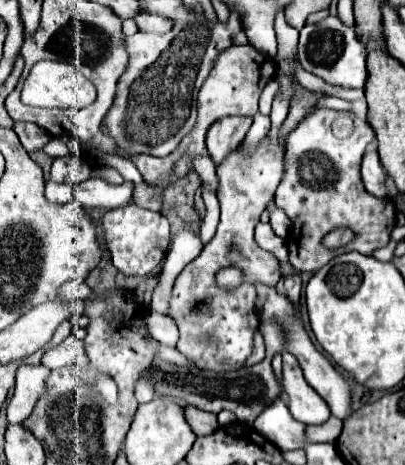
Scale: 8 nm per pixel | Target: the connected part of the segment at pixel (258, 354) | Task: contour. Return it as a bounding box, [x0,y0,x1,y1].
[245,332,265,366]

